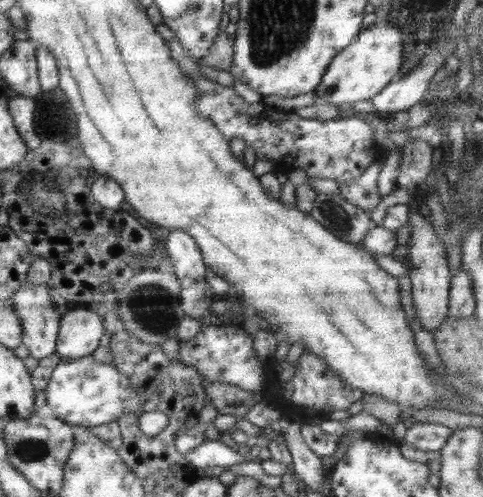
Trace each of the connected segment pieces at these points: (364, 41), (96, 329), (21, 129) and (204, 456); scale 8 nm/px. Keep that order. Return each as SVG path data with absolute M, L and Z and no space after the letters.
M380 20L356 36L350 46L343 48L334 56L330 66L324 72L320 84L316 87L318 102L332 103L339 106L343 102L353 104L371 99L387 84L390 84L404 62L404 40L402 32L390 22Z
M78 308L61 316L56 354L62 359L80 359L91 356L99 348L105 327L93 311Z
M24 95L15 96L8 99L9 112L14 119L14 124L20 134L26 148L28 150L34 150L40 146L40 138L38 134L34 132L34 126L32 126L32 114L34 114L34 100Z
M220 440L205 441L201 446L183 455L188 467L204 468L207 466L234 466L244 462L246 452L243 447L233 450Z

